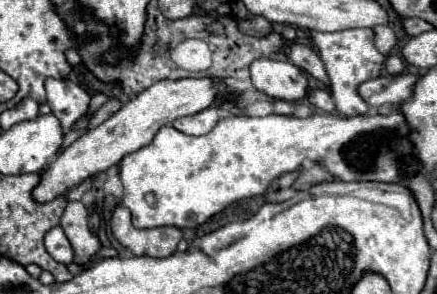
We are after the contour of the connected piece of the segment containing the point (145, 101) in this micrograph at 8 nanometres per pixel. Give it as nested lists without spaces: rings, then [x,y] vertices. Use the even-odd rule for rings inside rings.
[[[184,78],[176,82],[156,82],[148,90],[140,92],[138,96],[130,98],[128,104],[124,104],[116,114],[112,114],[106,122],[100,126],[88,130],[84,136],[80,136],[74,144],[70,144],[66,150],[62,150],[54,162],[50,162],[40,172],[40,182],[32,190],[32,198],[40,204],[50,202],[64,192],[76,188],[80,182],[84,182],[90,176],[96,176],[110,166],[118,164],[124,156],[148,146],[154,138],[154,134],[160,130],[160,126],[172,124],[180,116],[196,114],[204,108],[208,108],[216,96],[220,80],[210,78]]]

